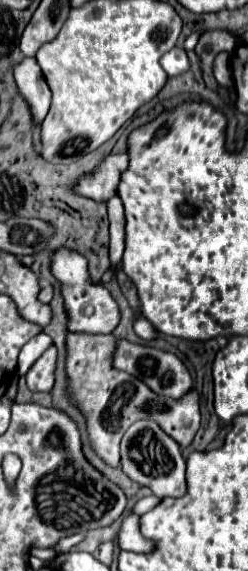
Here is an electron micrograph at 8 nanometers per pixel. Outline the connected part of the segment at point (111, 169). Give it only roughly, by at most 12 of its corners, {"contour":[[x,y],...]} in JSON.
{"contour":[[109,154],[77,194],[107,202],[129,166],[127,154]]}

